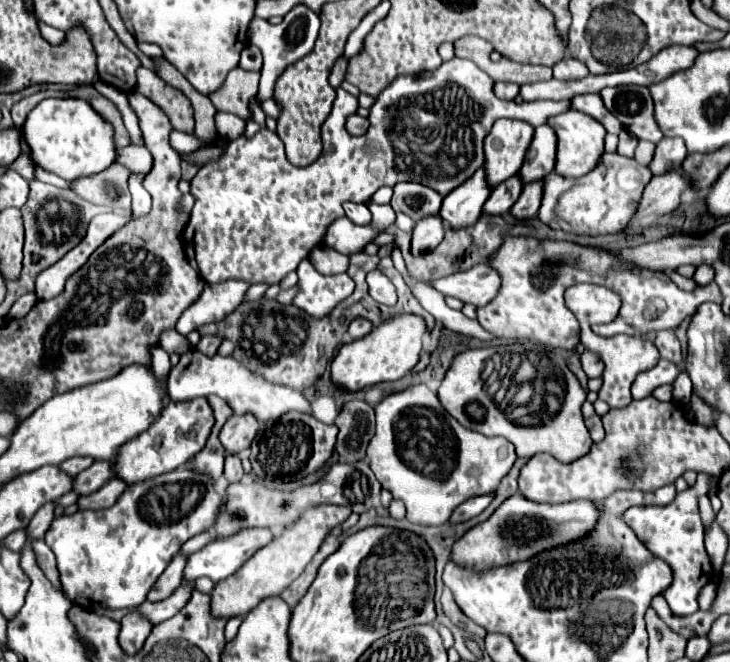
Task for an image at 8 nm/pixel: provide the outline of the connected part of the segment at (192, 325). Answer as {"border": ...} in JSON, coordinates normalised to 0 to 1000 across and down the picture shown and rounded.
{"border":[[[305,426],[300,432],[281,432],[273,453],[264,456],[259,468],[253,468],[251,480],[242,483],[242,502],[253,508],[270,498],[275,489],[300,486],[336,453],[338,438],[338,426]]]}

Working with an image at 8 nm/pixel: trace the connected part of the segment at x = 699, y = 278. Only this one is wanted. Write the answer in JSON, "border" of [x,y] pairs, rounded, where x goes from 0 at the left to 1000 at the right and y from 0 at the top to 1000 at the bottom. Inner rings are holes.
{"border":[[[958,402],[958,405],[952,408],[949,423],[952,423],[958,432],[966,432],[968,426],[977,426],[977,405],[974,405],[974,402]]]}

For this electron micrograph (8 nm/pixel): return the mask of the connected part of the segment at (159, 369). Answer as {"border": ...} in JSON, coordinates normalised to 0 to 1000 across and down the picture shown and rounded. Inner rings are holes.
{"border":[[[221,520],[207,523],[207,547],[208,559],[216,574],[229,571],[232,559],[234,559],[234,547],[232,547],[232,535],[221,526]]]}

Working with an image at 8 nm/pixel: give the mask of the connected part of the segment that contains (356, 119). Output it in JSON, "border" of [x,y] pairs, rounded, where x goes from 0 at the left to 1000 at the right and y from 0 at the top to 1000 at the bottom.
{"border":[[[484,172],[484,175],[475,178],[475,199],[478,199],[478,202],[495,205],[495,202],[503,199],[503,193],[505,193],[505,181],[503,181],[503,178],[497,178],[497,175],[492,175],[492,172]]]}

